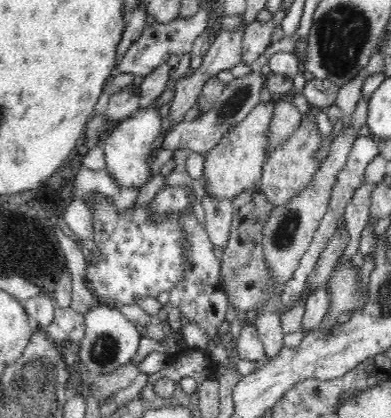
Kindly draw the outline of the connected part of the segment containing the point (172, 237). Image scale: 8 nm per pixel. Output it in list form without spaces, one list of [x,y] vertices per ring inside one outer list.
[[[96,192],[88,205],[91,212],[91,225],[93,226],[93,237],[97,249],[99,249],[100,259],[93,265],[87,263],[86,275],[87,282],[99,302],[107,306],[119,307],[121,305],[134,305],[137,299],[151,297],[157,299],[161,293],[170,293],[176,283],[183,282],[185,269],[187,269],[187,256],[185,256],[185,236],[179,224],[181,212],[170,213],[164,220],[149,220],[147,212],[149,204],[139,206],[129,206],[125,211],[119,212],[113,198]]]

